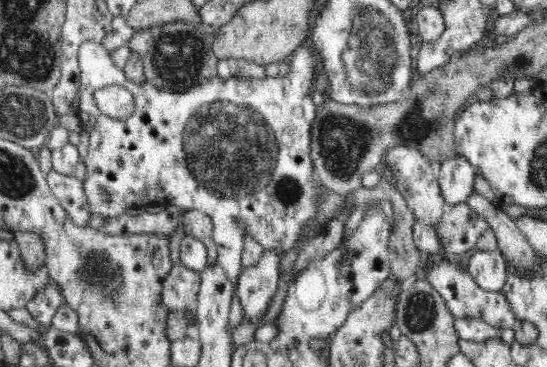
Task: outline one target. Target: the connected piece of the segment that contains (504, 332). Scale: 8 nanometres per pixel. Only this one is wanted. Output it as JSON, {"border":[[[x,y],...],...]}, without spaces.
{"border":[[[472,317],[456,318],[454,328],[461,340],[479,343],[485,342],[487,339],[500,338],[506,345],[511,346],[513,337],[516,337],[513,328],[496,328],[485,320]]]}

